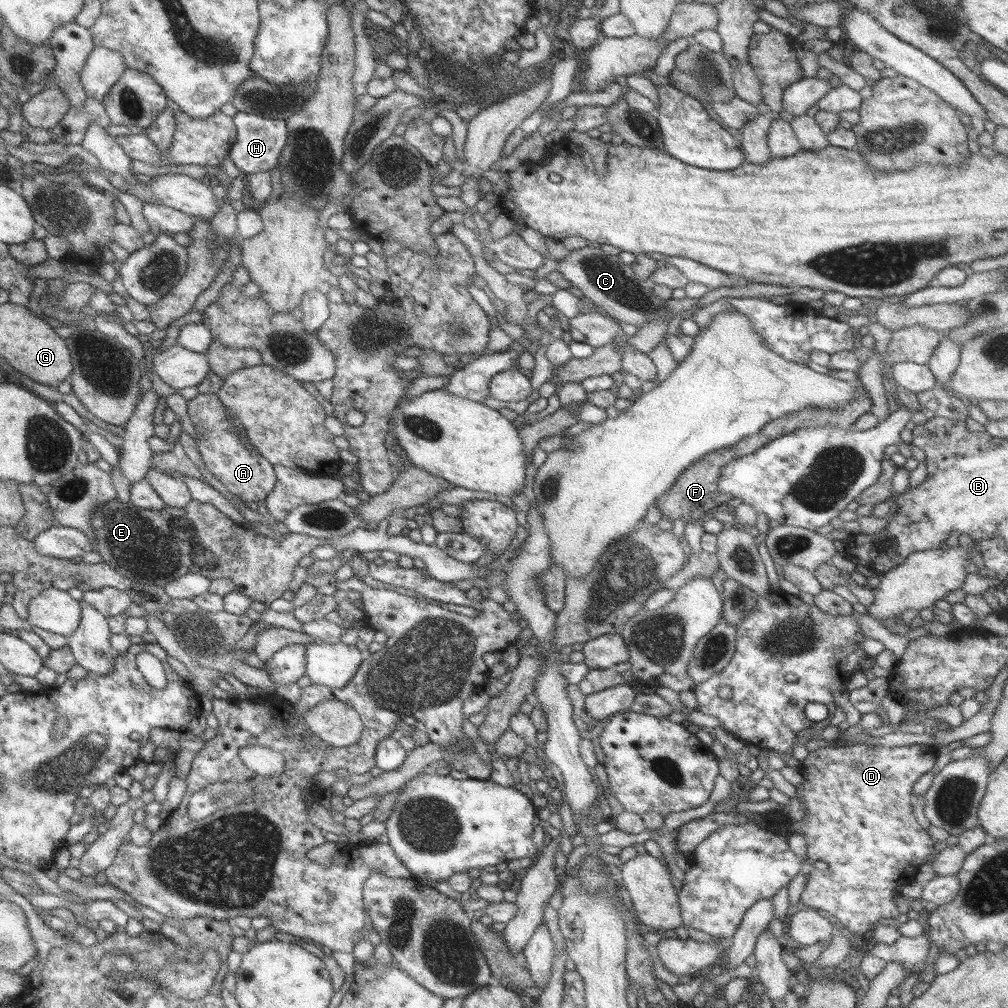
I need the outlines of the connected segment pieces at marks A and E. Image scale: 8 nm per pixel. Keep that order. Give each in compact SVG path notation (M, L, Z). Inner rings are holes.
M216 393L198 394L187 401L187 413L190 416L196 432L200 434L198 450L202 460L216 480L220 480L226 490L245 503L264 502L266 495L277 483L273 464L259 455L255 448L246 448L239 439L237 432L233 430L231 422L225 415L225 406L220 402Z
M117 499L97 506L92 513L93 524L98 542L96 551L114 568L121 576L128 580L144 585L165 587L168 582L192 572L210 578L226 578L234 584L234 591L248 596L252 601L270 605L274 600L282 598L289 589L289 584L294 579L294 571L299 566L300 560L308 557L312 550L323 544L323 539L314 538L306 534L288 533L284 538L275 541L266 535L257 534L255 531L237 525L228 516L222 514L211 504L204 504L197 500L191 501L184 508L172 508L168 505L162 510L144 510L129 504L124 504ZM226 540L237 540L235 551L225 550Z

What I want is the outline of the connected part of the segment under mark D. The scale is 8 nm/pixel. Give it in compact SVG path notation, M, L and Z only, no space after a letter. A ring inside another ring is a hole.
M840 743L835 747L818 747L807 752L799 761L798 769L802 774L801 783L796 787L798 798L803 802L806 813L802 820L786 823L786 820L773 818L752 819L735 813L711 813L706 817L694 819L678 827L677 850L686 859L694 857L694 851L705 838L709 838L715 830L727 824L744 824L753 822L768 831L774 831L788 839L799 832L804 836L807 850L808 879L801 894L799 906L814 909L828 915L839 926L848 928L854 935L867 934L874 922L882 918L900 916L894 903L894 896L900 895L904 885L915 878L919 866L926 858L935 855L935 842L932 841L928 830L924 830L912 813L914 795L912 786L936 764L936 753L918 743L907 746L886 747L882 745L867 745L866 743Z

